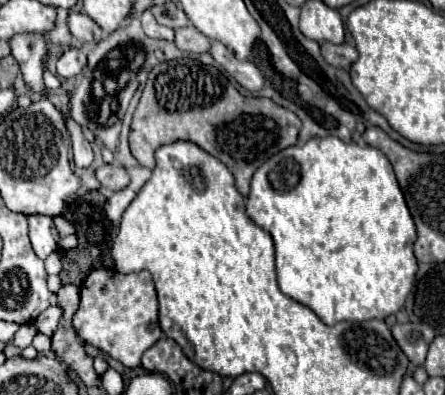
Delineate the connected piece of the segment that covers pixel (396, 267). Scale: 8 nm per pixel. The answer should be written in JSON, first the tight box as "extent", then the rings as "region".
{"extent":[246,138,418,326],"region":[[[312,138],[304,146],[290,146],[282,152],[278,152],[274,158],[268,158],[252,178],[252,190],[248,194],[246,202],[246,214],[266,232],[270,232],[276,248],[276,272],[278,272],[278,286],[280,290],[290,296],[292,300],[308,306],[310,310],[316,312],[316,316],[332,326],[340,320],[350,320],[350,322],[362,322],[362,320],[386,320],[390,314],[396,314],[404,302],[406,296],[410,294],[414,286],[414,278],[418,272],[418,260],[414,256],[414,238],[416,238],[416,226],[412,220],[412,214],[406,206],[404,194],[400,190],[400,184],[396,180],[394,168],[388,162],[388,158],[372,146],[360,146],[360,144],[346,144],[340,138]]]}

